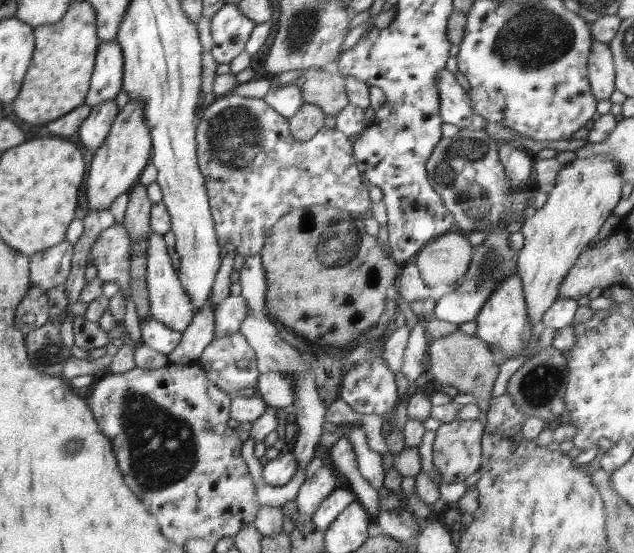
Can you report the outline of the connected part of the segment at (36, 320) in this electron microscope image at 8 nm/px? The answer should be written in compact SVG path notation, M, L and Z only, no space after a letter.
M34 286L28 295L24 296L21 302L21 312L16 312L16 324L21 324L25 332L31 332L49 322L50 314L47 303L48 293Z

